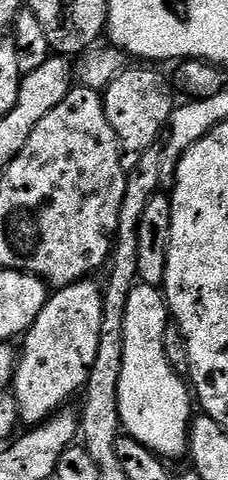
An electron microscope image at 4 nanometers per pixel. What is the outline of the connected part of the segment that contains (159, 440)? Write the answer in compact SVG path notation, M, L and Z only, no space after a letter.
M138 285L126 301L126 345L122 353L122 377L118 381L118 409L123 430L142 445L146 445L155 455L165 461L180 459L189 454L188 437L194 418L194 395L189 384L182 380L181 372L166 361L164 334L170 325L168 301L160 287Z

